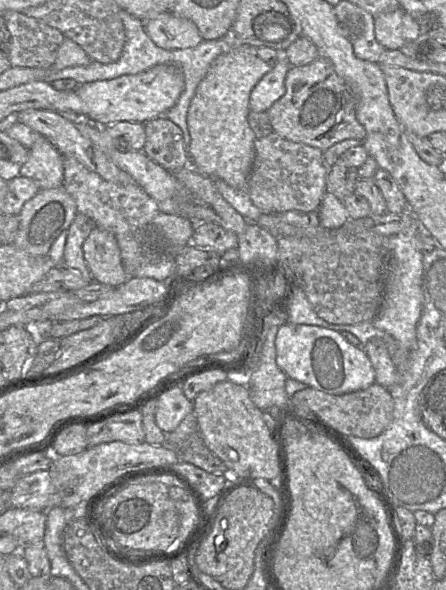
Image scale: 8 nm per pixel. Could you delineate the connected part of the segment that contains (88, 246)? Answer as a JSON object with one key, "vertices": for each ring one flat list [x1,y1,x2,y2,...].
{"vertices":[[94,226,83,244,83,253,92,280,115,288,127,282,121,251,112,233]]}

